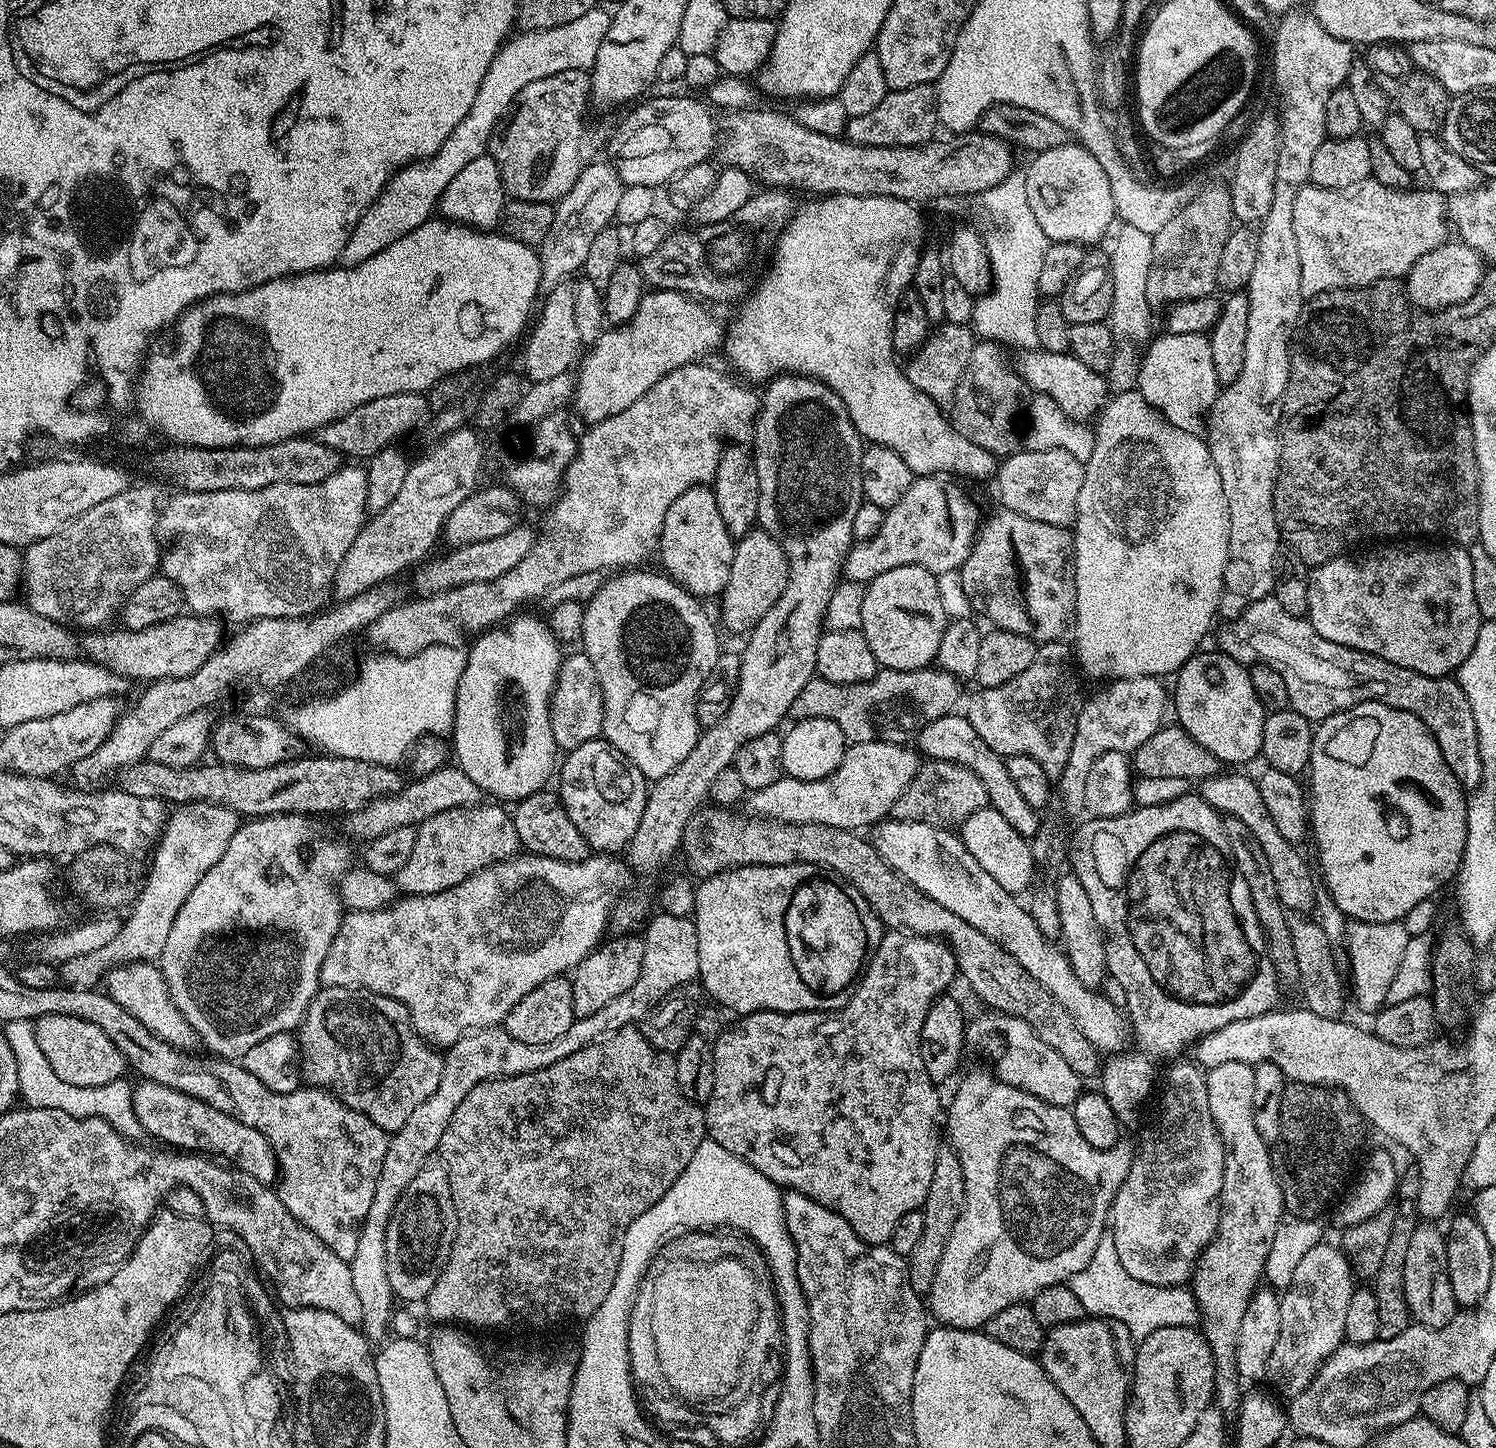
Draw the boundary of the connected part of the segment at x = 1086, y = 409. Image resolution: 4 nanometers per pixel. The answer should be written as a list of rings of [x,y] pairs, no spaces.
[[[1024,350],[1017,356],[1020,357],[1017,360],[1015,357],[1014,367],[1025,385],[1033,393],[1054,398],[1054,402],[1058,402],[1062,414],[1066,414],[1072,420],[1091,421],[1109,399],[1110,389],[1105,373],[1090,370],[1090,366],[1078,362],[1078,358],[1074,358],[1069,351]]]

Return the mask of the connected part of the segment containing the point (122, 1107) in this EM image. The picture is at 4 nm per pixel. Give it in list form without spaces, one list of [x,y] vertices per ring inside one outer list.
[[[31,1020],[10,1022],[3,1025],[6,1042],[10,1042],[10,1050],[14,1054],[14,1062],[18,1066],[19,1099],[29,1108],[45,1108],[46,1110],[62,1110],[62,1114],[70,1114],[78,1118],[102,1118],[114,1130],[131,1141],[139,1141],[142,1129],[134,1114],[131,1083],[121,1078],[114,1082],[106,1082],[106,1086],[70,1086],[70,1082],[62,1082],[58,1074],[54,1074],[54,1066],[46,1062],[46,1054],[42,1054],[36,1037],[36,1025]]]

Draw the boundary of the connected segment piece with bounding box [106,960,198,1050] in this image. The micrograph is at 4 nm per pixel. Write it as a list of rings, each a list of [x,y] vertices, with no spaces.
[[[140,960],[136,964],[119,964],[107,973],[106,991],[114,1002],[118,1002],[118,1006],[122,1006],[122,1010],[134,1014],[134,1018],[138,1018],[138,1022],[142,1022],[146,1030],[158,1034],[158,1038],[162,1038],[170,1046],[181,1050],[197,1047],[194,1026],[190,1026],[190,1022],[186,1022],[178,1006],[174,1006],[164,976],[155,963]]]

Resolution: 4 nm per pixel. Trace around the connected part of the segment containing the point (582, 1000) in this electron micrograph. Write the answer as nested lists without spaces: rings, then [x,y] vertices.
[[[620,934],[617,937],[617,940],[605,939],[603,943],[593,948],[592,953],[582,958],[582,962],[570,973],[574,1014],[577,1018],[594,1014],[597,1010],[602,1010],[602,1006],[626,994],[626,990],[630,990],[642,974],[643,939],[636,934]]]

